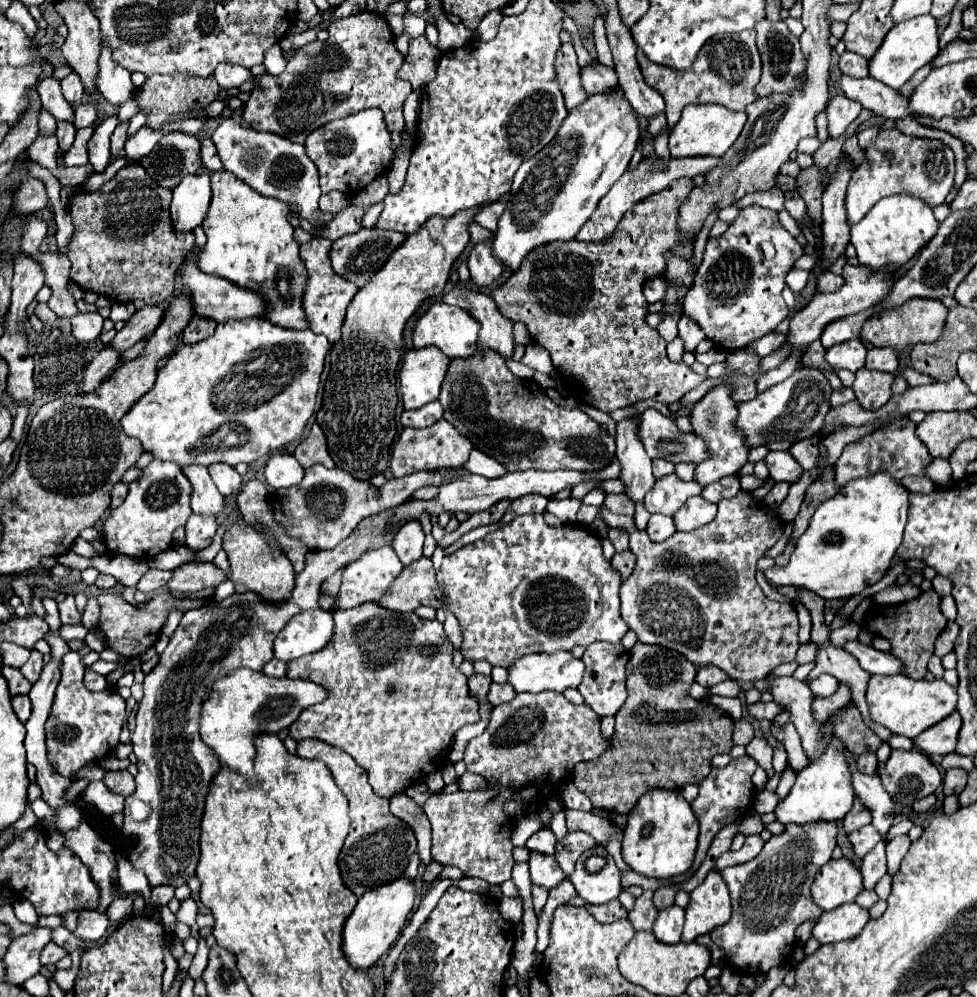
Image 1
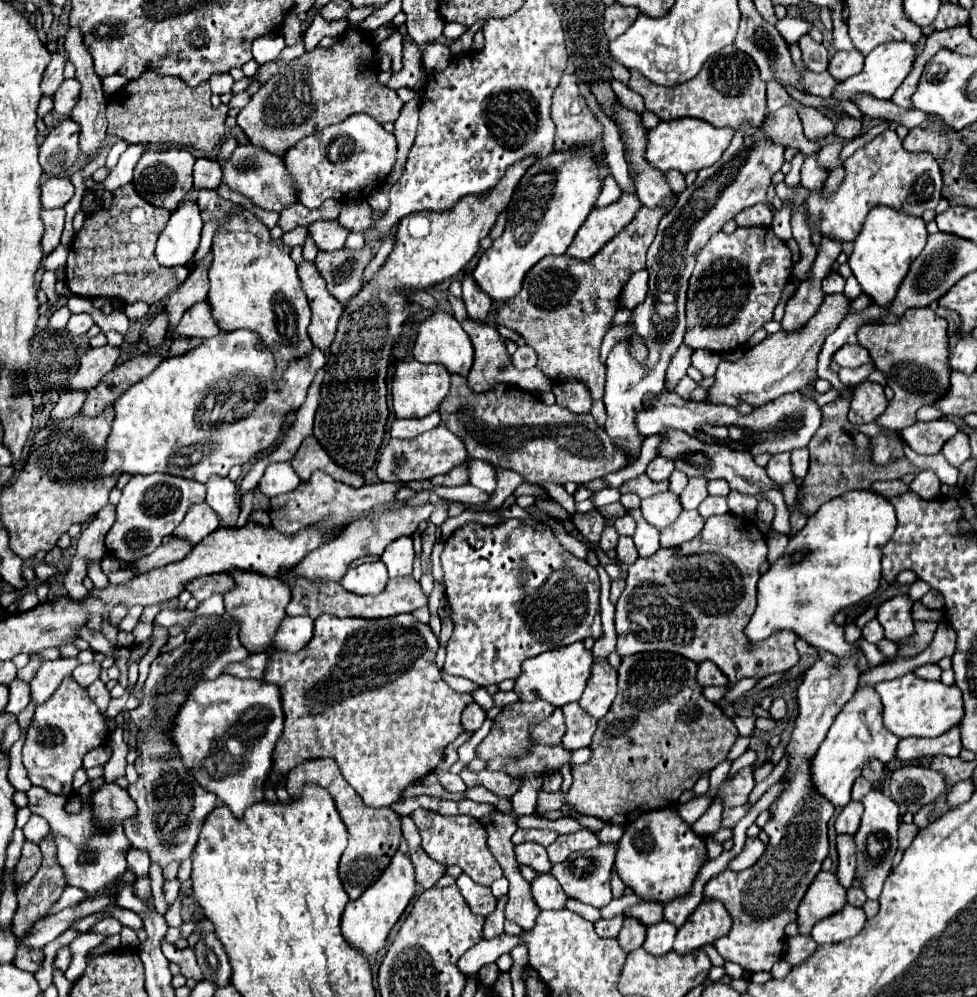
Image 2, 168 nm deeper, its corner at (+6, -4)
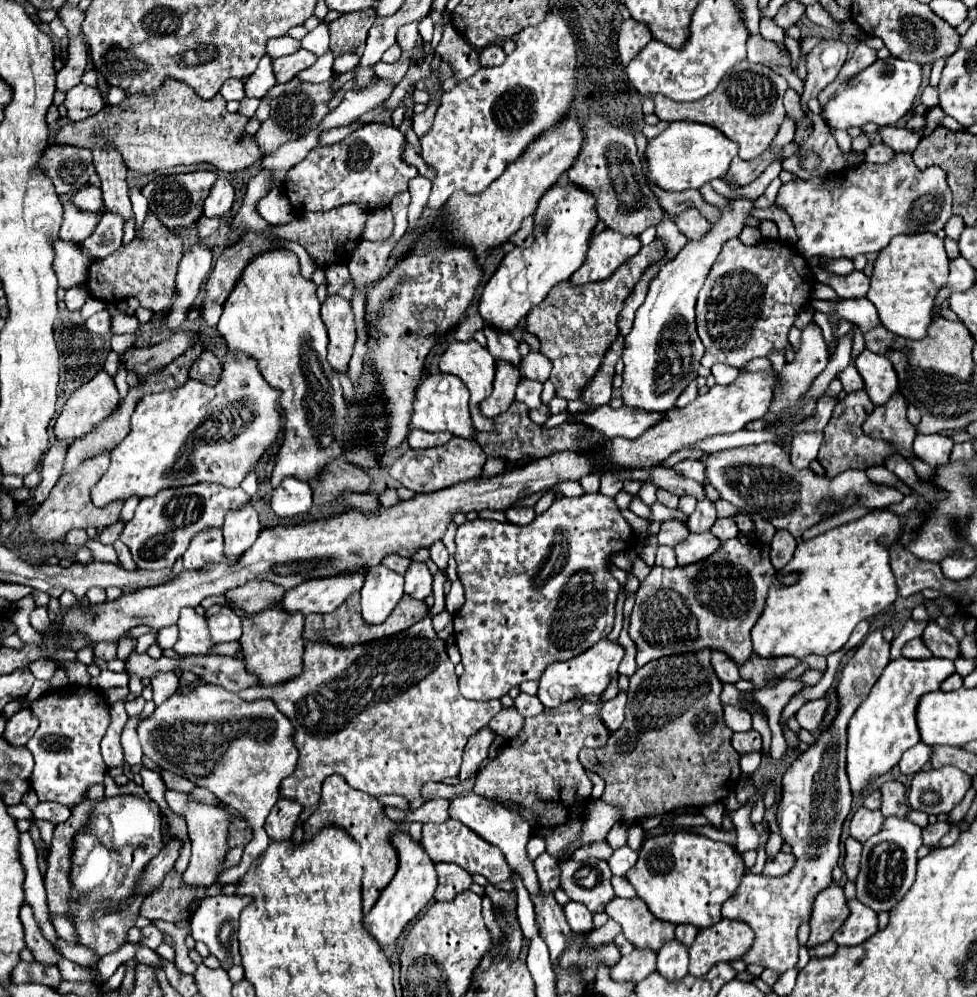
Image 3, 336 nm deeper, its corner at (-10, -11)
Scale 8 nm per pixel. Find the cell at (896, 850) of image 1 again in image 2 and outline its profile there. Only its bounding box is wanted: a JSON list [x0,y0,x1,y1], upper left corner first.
[898,822,918,850]

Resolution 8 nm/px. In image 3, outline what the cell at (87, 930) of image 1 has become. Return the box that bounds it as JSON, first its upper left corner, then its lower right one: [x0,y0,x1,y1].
[140,923,164,949]

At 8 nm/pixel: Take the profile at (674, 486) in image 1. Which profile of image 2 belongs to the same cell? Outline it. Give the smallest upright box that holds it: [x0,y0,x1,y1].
[640,490,682,530]

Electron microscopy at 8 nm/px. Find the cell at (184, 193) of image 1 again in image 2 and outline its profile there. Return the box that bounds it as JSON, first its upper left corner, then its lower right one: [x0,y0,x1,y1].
[156,200,204,266]

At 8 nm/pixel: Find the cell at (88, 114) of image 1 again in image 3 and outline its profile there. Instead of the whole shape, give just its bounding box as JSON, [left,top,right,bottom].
[38,145,94,195]

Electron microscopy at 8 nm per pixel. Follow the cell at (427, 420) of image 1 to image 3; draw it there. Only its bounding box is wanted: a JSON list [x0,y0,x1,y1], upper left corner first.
[408,429,452,449]

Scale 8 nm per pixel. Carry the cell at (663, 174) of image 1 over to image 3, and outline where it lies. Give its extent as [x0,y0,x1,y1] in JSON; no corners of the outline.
[570,229,640,285]

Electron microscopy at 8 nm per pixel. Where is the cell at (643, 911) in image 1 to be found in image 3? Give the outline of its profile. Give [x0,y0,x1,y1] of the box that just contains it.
[610,951,656,981]

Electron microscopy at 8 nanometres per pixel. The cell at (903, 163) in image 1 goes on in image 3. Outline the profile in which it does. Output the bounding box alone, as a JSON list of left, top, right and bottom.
[776,153,952,259]

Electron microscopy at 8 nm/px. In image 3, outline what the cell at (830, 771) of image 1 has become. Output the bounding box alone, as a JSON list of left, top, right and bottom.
[848,657,954,793]

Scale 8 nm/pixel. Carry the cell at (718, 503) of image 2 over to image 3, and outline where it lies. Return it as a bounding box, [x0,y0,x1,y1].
[710,517,740,543]

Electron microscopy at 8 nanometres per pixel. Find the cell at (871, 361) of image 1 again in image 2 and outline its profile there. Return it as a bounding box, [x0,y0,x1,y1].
[838,362,876,386]

